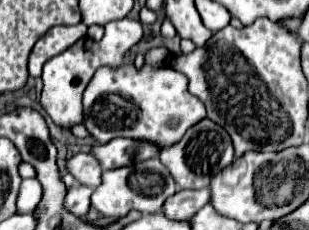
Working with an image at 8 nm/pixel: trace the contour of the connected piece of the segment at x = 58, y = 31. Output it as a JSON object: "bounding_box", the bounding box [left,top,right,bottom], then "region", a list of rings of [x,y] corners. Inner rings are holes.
{"bounding_box":[27,22,87,78],"region":[[[83,22],[75,24],[75,26],[53,26],[45,36],[41,36],[35,42],[35,46],[33,46],[31,54],[29,54],[29,62],[27,62],[29,74],[33,78],[39,78],[43,64],[49,58],[53,58],[55,54],[67,50],[79,38],[83,38],[85,32],[87,32],[87,26]]]}

